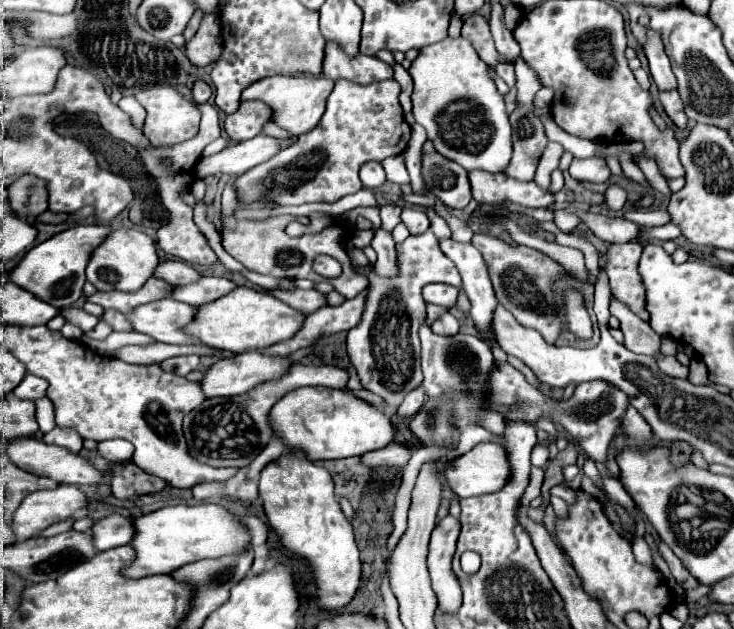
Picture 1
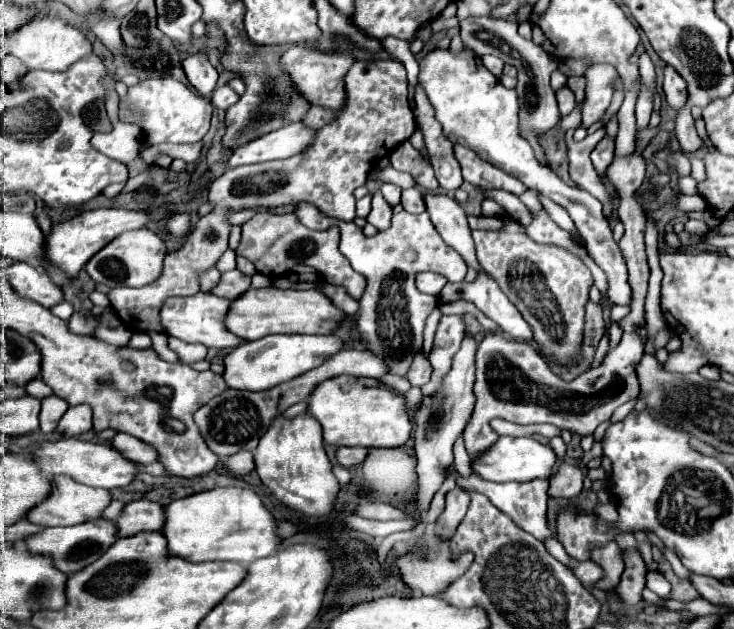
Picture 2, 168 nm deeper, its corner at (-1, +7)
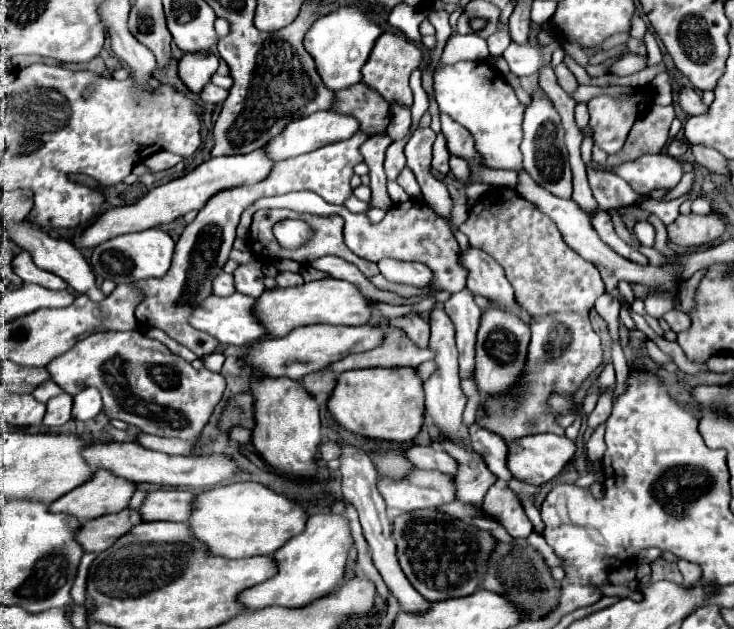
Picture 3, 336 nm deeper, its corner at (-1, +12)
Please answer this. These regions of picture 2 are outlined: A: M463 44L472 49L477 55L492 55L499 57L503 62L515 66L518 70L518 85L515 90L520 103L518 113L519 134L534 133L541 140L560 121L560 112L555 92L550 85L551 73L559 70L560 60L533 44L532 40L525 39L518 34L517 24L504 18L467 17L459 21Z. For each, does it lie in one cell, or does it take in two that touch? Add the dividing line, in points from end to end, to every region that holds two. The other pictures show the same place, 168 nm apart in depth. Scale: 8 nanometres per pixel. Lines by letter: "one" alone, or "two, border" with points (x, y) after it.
A: one

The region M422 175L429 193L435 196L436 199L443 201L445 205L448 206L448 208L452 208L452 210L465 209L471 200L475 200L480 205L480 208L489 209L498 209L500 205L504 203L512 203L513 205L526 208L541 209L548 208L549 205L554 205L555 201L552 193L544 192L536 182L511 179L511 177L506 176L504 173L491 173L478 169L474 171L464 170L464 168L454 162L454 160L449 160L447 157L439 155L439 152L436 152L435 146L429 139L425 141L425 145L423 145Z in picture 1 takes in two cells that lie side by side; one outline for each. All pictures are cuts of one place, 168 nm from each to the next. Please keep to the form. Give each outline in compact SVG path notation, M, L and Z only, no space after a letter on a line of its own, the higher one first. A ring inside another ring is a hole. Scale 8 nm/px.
M428 139L423 145L422 175L429 193L440 199L448 208L465 209L472 200L471 185L468 177L468 170L464 170L460 164L439 155L435 146Z
M484 170L468 171L471 185L472 200L475 200L480 208L498 209L501 204L512 203L526 208L541 209L554 205L552 193L544 192L536 182L511 179L504 173L491 173Z

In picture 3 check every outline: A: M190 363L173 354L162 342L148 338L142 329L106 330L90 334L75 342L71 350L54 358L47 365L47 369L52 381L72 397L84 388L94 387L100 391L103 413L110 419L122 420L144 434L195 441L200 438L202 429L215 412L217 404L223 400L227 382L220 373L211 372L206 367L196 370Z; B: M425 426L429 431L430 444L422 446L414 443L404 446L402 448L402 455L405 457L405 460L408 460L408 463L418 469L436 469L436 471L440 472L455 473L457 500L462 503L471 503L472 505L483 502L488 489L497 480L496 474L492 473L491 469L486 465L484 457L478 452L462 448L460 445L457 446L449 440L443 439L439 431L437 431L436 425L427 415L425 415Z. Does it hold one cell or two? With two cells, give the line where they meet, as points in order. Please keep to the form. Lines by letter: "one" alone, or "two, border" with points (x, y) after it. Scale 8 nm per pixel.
A: one
B: two, border (430, 443), (434, 448), (443, 449), (455, 461), (456, 473)

